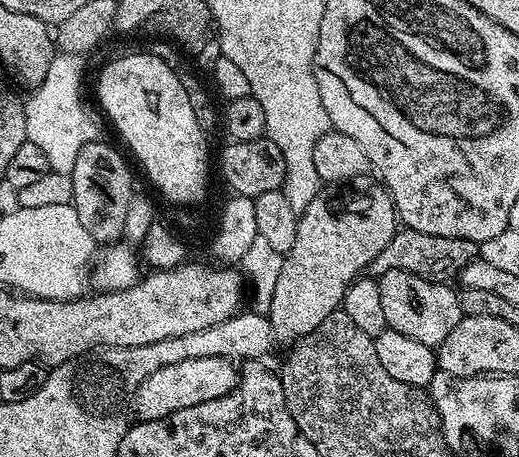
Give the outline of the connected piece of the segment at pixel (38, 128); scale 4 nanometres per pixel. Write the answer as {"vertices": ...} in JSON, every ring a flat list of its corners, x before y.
{"vertices":[[55,55,48,67,48,74,37,88,29,93,26,106,26,138,36,142,48,157,50,171,70,174,76,166,76,154,86,144,99,139,100,132,92,117,82,105,82,63,83,57]]}

